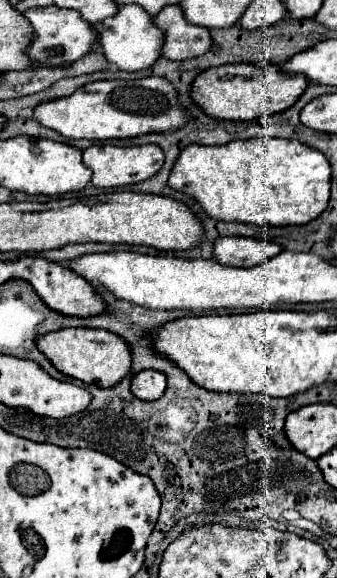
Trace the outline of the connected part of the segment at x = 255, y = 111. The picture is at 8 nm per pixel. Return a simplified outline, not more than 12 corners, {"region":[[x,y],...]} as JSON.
{"region":[[225,64],[191,84],[209,118],[253,120],[289,108],[305,76]]}

